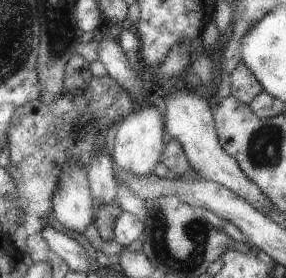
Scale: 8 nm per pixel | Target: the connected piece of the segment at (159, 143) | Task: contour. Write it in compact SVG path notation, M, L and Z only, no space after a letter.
M152 104L135 105L134 109L119 122L111 143L112 160L119 168L135 172L139 175L155 174L153 169L161 162L162 153L166 149L163 117Z

